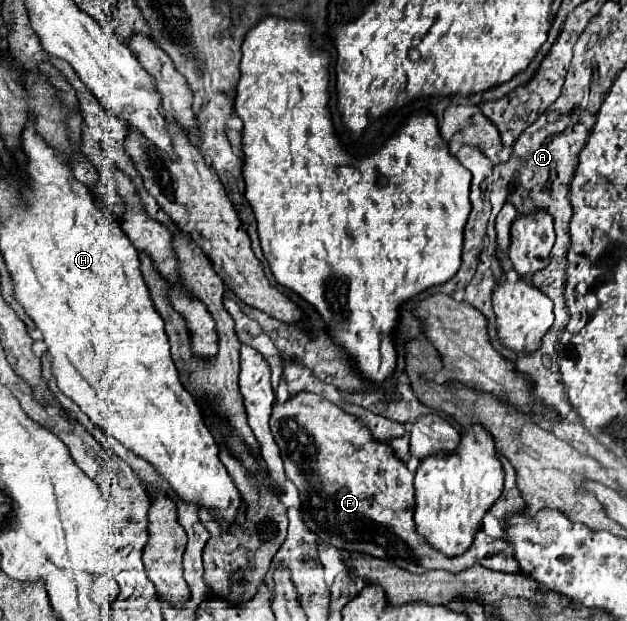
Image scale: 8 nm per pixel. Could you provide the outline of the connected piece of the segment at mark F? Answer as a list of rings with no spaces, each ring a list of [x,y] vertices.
[[[298,393],[284,405],[274,403],[274,411],[270,417],[270,429],[272,435],[280,447],[286,477],[298,487],[300,491],[300,513],[306,527],[316,533],[322,541],[356,553],[366,553],[378,559],[392,561],[396,567],[402,567],[410,573],[426,573],[434,569],[444,569],[450,573],[460,573],[474,563],[484,565],[492,571],[504,571],[504,573],[520,573],[520,565],[514,559],[514,547],[506,539],[494,539],[488,537],[482,529],[476,533],[474,543],[470,549],[456,557],[446,557],[440,551],[436,551],[422,535],[416,531],[414,521],[414,487],[412,479],[414,473],[408,471],[406,463],[398,459],[390,445],[376,441],[370,435],[370,429],[356,417],[340,409],[338,405],[330,403],[328,399],[316,395],[316,393]]]

